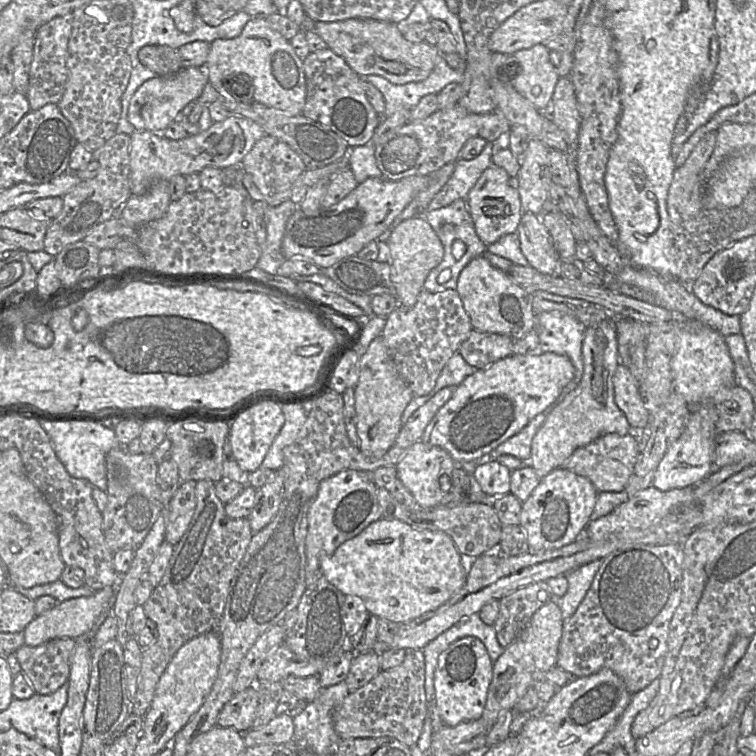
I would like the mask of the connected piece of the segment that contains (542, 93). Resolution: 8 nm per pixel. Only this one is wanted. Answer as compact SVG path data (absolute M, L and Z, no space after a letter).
M541 43L513 54L520 66L520 74L513 80L512 86L537 110L546 114L560 79L549 52L547 46Z

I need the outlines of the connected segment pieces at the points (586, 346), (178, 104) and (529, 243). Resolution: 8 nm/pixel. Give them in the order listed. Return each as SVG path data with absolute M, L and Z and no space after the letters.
M613 320L601 321L585 329L582 358L583 376L580 383L546 416L533 438L528 464L540 479L561 467L577 449L598 437L609 433L626 435L633 430L614 400L613 375L618 366L618 351Z
M185 67L170 76L151 78L145 81L132 96L128 107L128 121L136 131L161 133L181 117L181 111L188 103L200 97L208 82L208 74L204 67Z
M523 213L516 232L529 265L544 275L558 275L562 261L540 216Z

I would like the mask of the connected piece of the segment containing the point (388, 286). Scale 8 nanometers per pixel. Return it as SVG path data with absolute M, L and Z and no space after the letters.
M354 255L321 270L348 293L370 297L396 296L391 280L391 266L388 262L366 260Z

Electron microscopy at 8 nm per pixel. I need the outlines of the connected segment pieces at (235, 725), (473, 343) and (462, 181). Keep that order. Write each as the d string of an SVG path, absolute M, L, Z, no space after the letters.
M252 685L241 692L234 693L222 708L216 724L245 733L252 728L258 705L258 690L256 685Z
M472 329L458 351L469 365L479 370L511 355L514 342L506 335Z
M487 142L482 152L475 158L466 160L459 157L455 170L446 184L434 196L427 207L433 211L446 207L458 199L466 199L471 188L482 173L492 165L492 155L500 142Z

